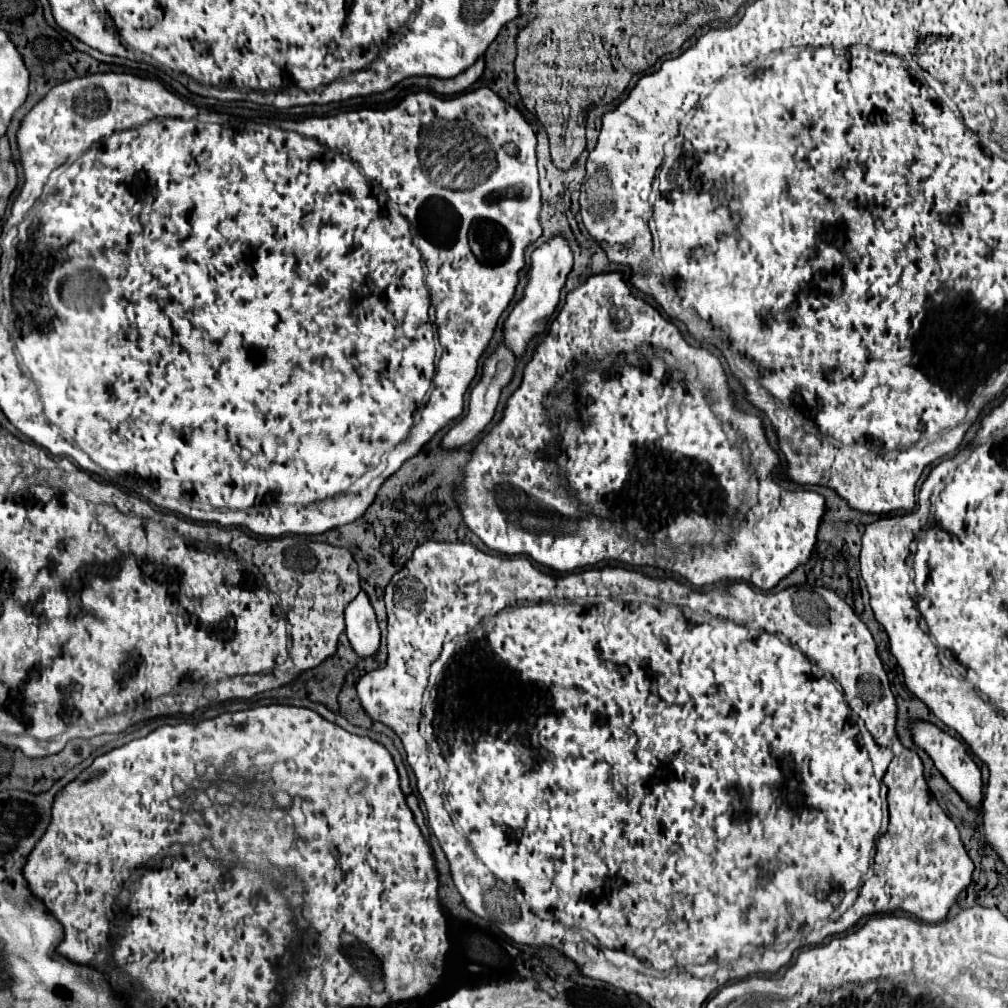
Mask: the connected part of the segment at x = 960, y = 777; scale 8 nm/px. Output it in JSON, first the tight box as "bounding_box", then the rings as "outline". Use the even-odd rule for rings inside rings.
{"bounding_box":[910,719,982,807],"outline":[[[916,719],[910,723],[910,735],[916,747],[924,749],[930,759],[934,761],[934,765],[938,767],[938,771],[946,777],[946,781],[962,795],[962,799],[966,803],[970,803],[972,807],[978,807],[978,803],[982,801],[982,779],[980,779],[980,769],[974,763],[974,759],[968,755],[964,743],[952,735],[948,735],[946,731],[942,731],[940,727],[936,727],[934,723]]]}

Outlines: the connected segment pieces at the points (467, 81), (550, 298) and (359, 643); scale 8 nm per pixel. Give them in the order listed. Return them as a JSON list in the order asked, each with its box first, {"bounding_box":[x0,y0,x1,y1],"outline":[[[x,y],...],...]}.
[{"bounding_box":[428,59,484,95],"outline":[[[478,59],[474,67],[468,67],[462,75],[456,75],[454,79],[430,79],[428,87],[436,91],[438,95],[458,95],[466,91],[484,71],[484,59]]]},{"bounding_box":[504,233,572,357],"outline":[[[562,233],[552,235],[546,243],[542,243],[540,247],[534,249],[534,253],[530,257],[530,269],[526,273],[528,283],[524,287],[524,295],[514,305],[514,309],[510,311],[510,315],[504,323],[506,341],[510,343],[510,349],[516,353],[516,357],[522,357],[526,343],[536,333],[542,333],[546,329],[548,317],[554,313],[554,309],[560,301],[560,291],[562,291],[562,285],[566,283],[566,275],[570,273],[570,269],[572,269],[572,249]]]},{"bounding_box":[344,591,380,657],"outline":[[[360,591],[356,599],[350,601],[350,605],[344,611],[344,617],[346,617],[346,635],[350,639],[352,649],[360,657],[376,653],[376,649],[380,647],[380,629],[366,591]]]}]

